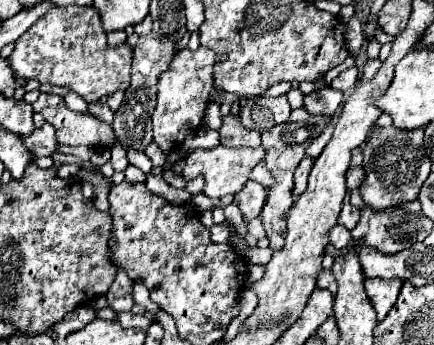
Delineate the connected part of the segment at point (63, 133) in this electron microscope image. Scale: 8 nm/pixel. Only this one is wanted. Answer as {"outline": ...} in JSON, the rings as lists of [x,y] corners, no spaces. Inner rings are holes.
{"outline":[[[40,93],[40,97],[32,107],[34,112],[41,113],[56,129],[58,143],[62,145],[70,145],[70,147],[86,145],[92,149],[102,150],[114,143],[114,131],[110,125],[94,119],[94,115],[90,113],[80,115],[68,111],[64,99],[58,95]]]}

